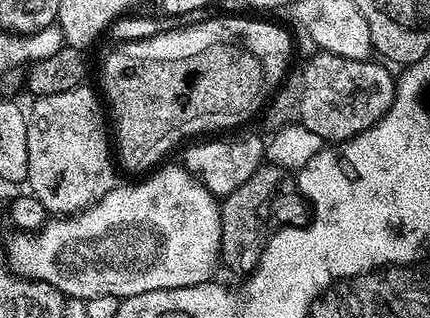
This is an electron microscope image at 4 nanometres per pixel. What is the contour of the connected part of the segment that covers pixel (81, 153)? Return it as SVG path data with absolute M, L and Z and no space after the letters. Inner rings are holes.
M82 83L71 90L38 97L33 110L28 110L27 189L50 214L78 213L103 199L118 184L119 178L113 174L107 113L102 98L97 97L88 84Z

